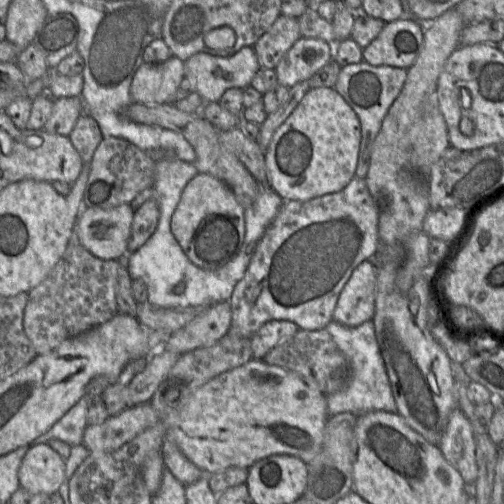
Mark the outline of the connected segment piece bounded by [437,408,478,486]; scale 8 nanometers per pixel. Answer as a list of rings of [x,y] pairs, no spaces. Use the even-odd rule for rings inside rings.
[[[459,408],[450,413],[437,447],[447,462],[459,472],[464,483],[472,486],[478,473],[475,442],[470,422]]]

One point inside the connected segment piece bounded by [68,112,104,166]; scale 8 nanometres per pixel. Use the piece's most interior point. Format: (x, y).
(86, 135)

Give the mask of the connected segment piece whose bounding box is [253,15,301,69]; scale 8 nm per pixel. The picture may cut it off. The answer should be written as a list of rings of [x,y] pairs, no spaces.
[[[280,15],[253,45],[261,68],[274,69],[282,57],[301,38],[298,19]]]

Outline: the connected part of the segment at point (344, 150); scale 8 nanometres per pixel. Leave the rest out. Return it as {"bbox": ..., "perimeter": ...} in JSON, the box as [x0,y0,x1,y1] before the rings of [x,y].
{"bbox":[265,87,361,201],"perimeter":[[[334,87],[310,89],[265,150],[269,186],[284,201],[308,201],[343,190],[355,176],[361,124]]]}

